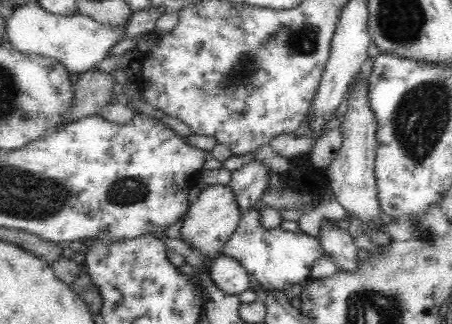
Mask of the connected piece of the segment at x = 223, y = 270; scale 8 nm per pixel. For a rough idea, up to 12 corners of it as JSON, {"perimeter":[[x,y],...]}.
{"perimeter":[[224,254],[211,261],[211,279],[227,295],[249,289],[249,272]]}

